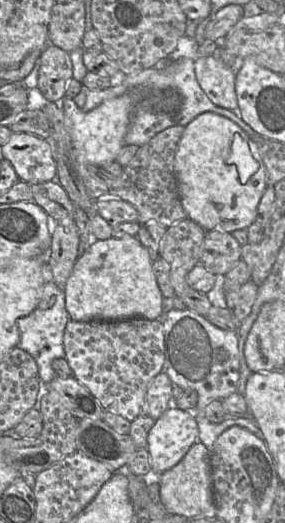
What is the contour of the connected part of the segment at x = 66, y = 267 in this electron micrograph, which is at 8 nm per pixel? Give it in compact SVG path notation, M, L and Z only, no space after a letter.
M75 221L52 223L48 265L52 281L63 291L79 257L79 242L80 236Z

